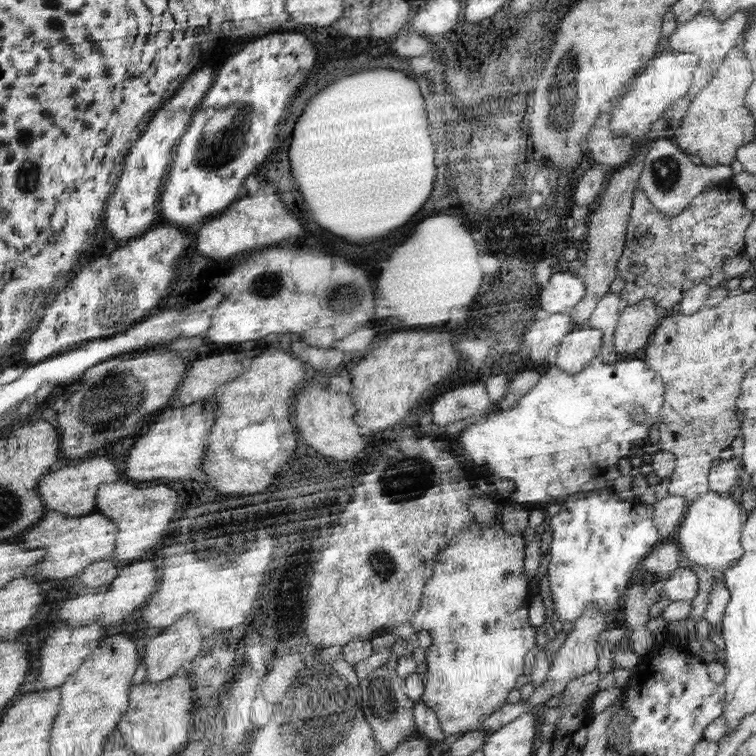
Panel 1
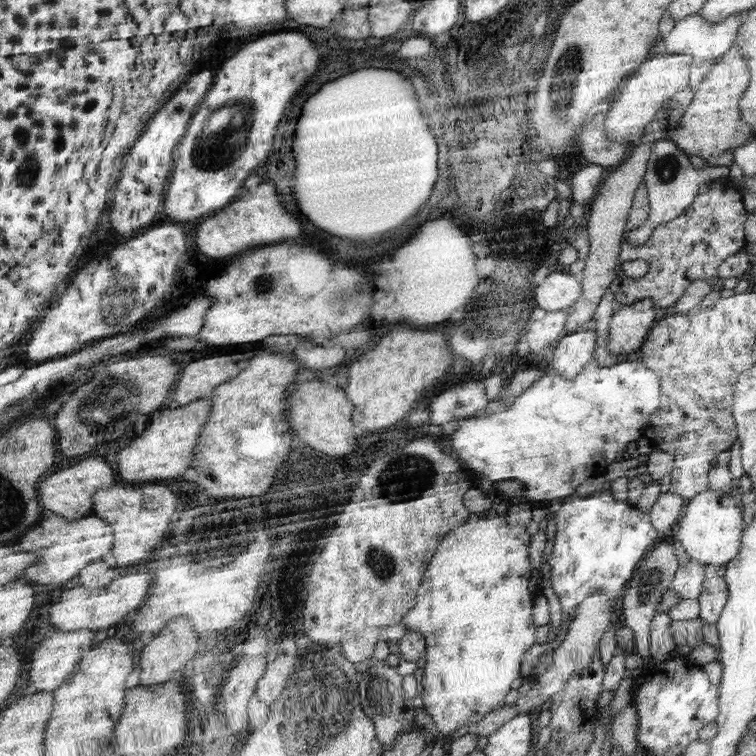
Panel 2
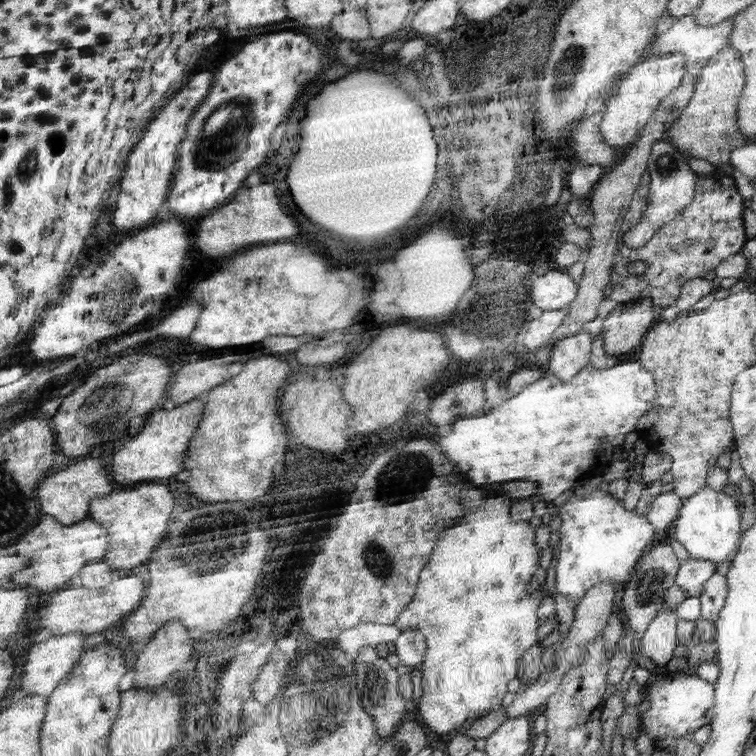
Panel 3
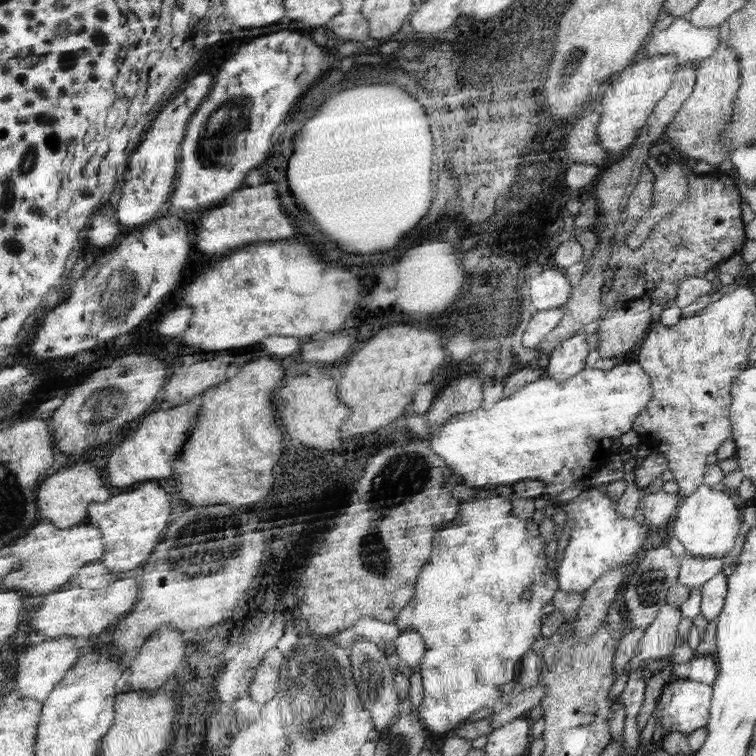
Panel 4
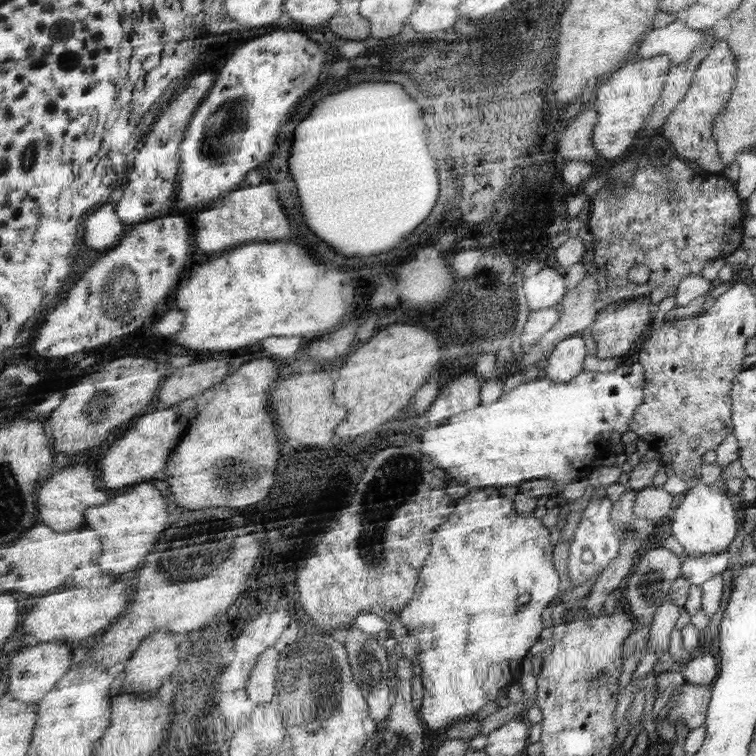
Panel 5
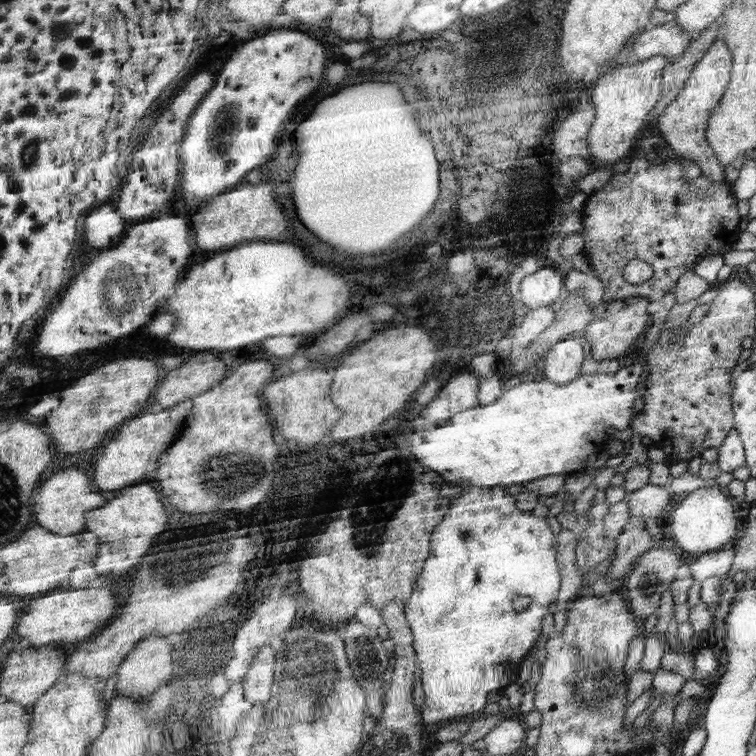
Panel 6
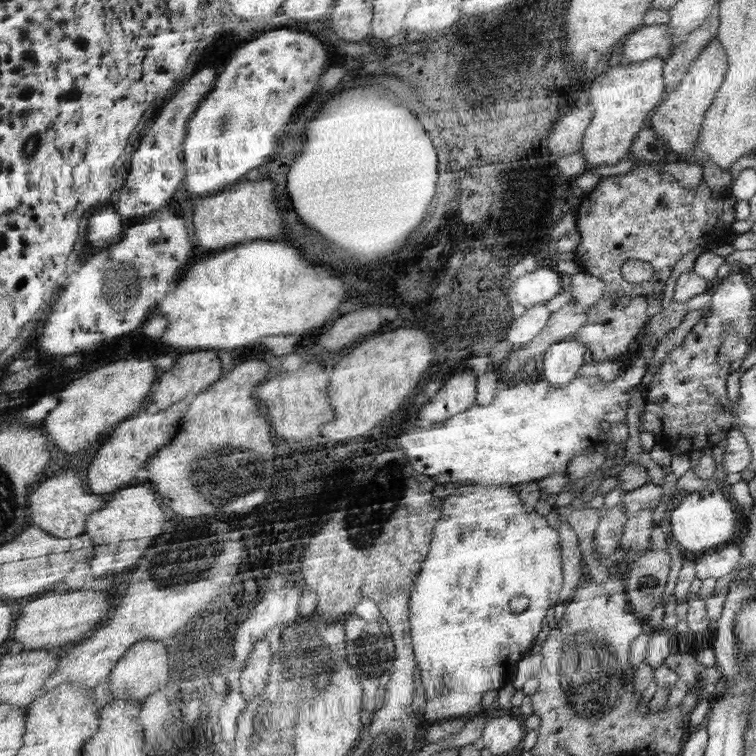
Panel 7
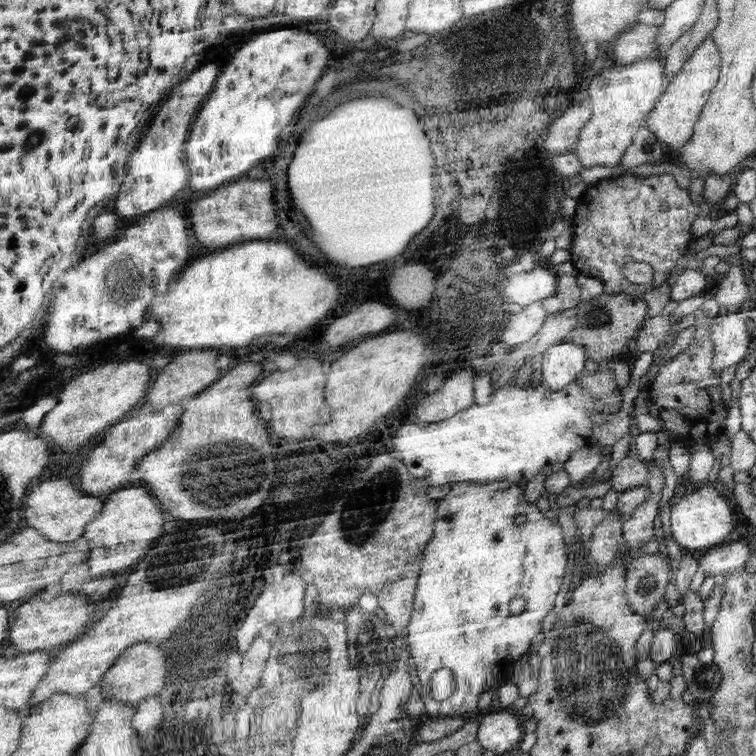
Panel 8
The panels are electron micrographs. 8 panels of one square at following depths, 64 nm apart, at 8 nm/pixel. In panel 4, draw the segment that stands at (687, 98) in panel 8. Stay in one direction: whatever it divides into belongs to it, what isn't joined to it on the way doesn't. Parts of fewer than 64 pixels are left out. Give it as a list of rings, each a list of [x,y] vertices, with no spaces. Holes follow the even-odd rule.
[[[721,40],[717,50],[701,62],[701,66],[697,70],[695,92],[693,92],[691,100],[687,100],[687,104],[683,104],[683,110],[677,112],[675,122],[667,126],[665,140],[669,140],[673,144],[673,148],[679,148],[679,152],[685,158],[693,158],[695,162],[705,162],[707,166],[711,166],[715,170],[723,168],[727,152],[721,146],[719,134],[721,134],[721,128],[731,120],[733,102],[739,92],[739,86],[741,86],[739,56],[737,56],[737,52],[731,50],[731,46],[727,46]]]

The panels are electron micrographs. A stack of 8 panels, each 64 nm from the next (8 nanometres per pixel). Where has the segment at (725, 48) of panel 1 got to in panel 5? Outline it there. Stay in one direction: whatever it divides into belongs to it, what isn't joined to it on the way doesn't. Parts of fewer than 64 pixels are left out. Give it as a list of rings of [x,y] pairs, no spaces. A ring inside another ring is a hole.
[[[677,20],[661,30],[651,30],[641,40],[639,48],[635,50],[635,58],[655,58],[655,56],[669,56],[673,64],[681,64],[689,58],[693,58],[693,52],[697,52],[703,46],[703,32],[691,30],[683,20]]]

